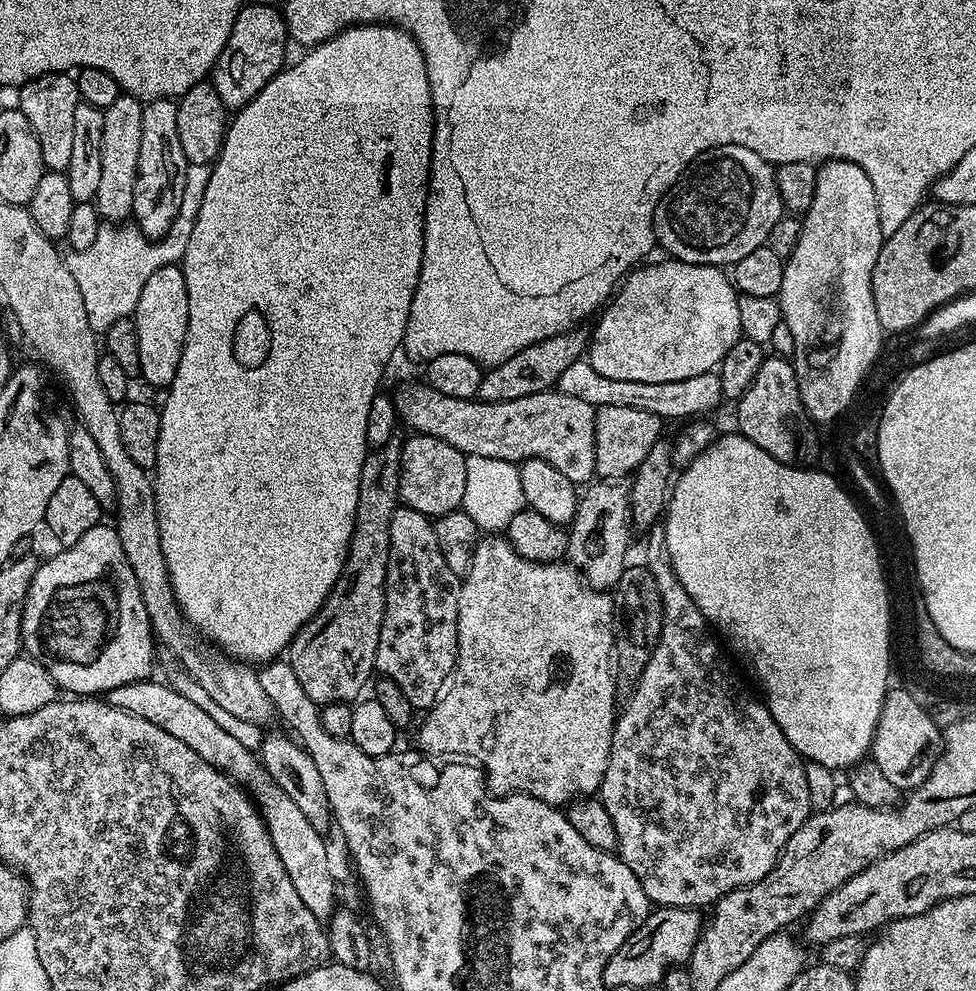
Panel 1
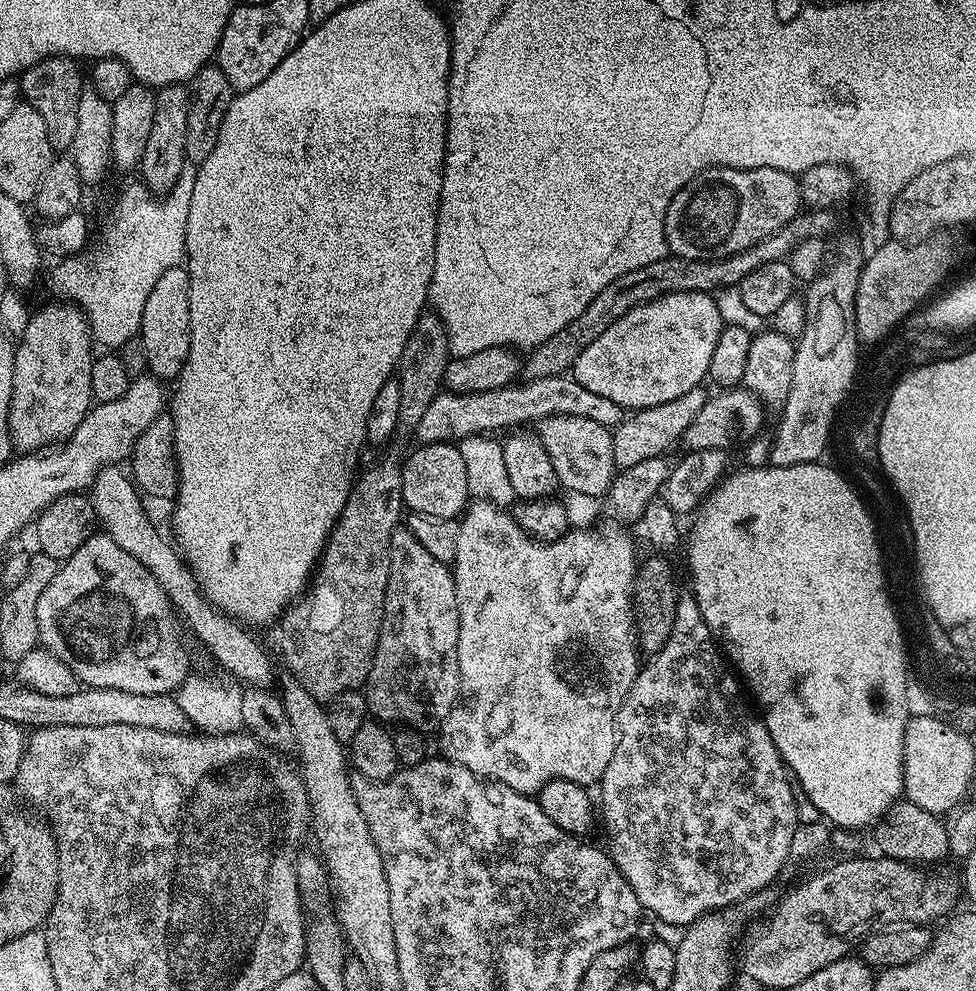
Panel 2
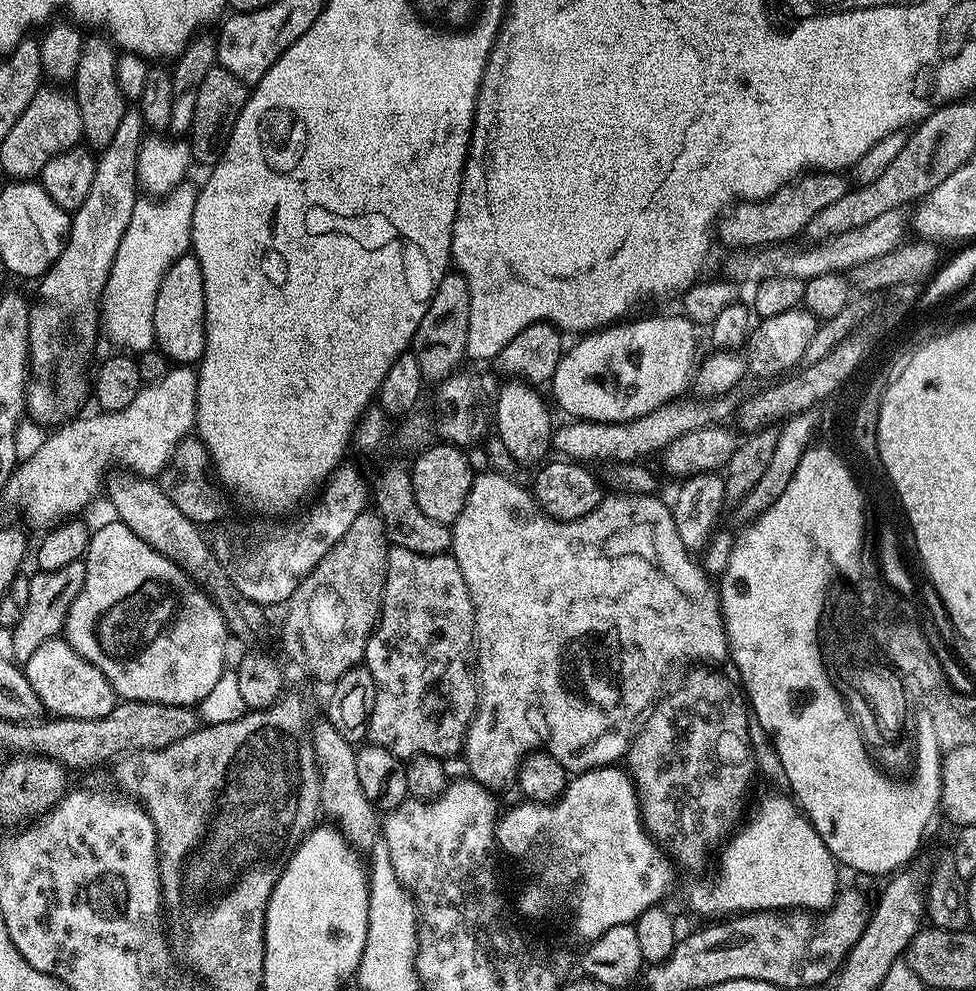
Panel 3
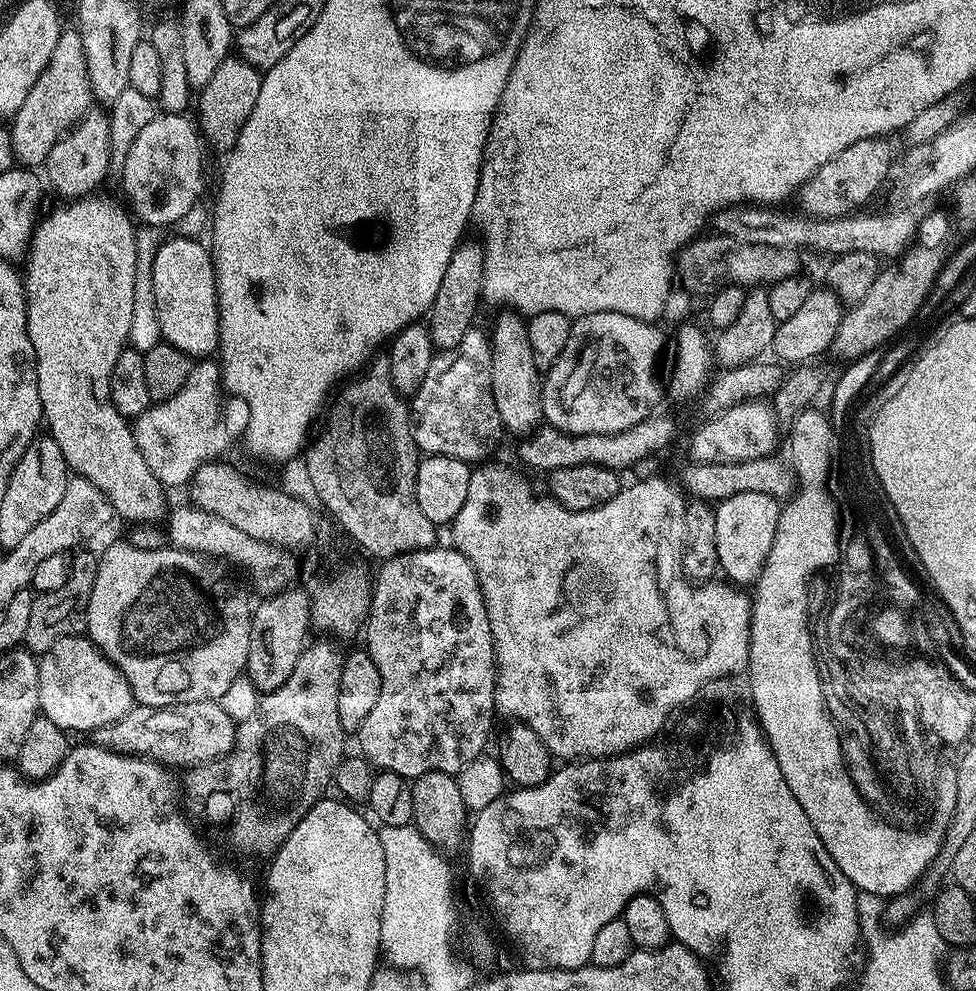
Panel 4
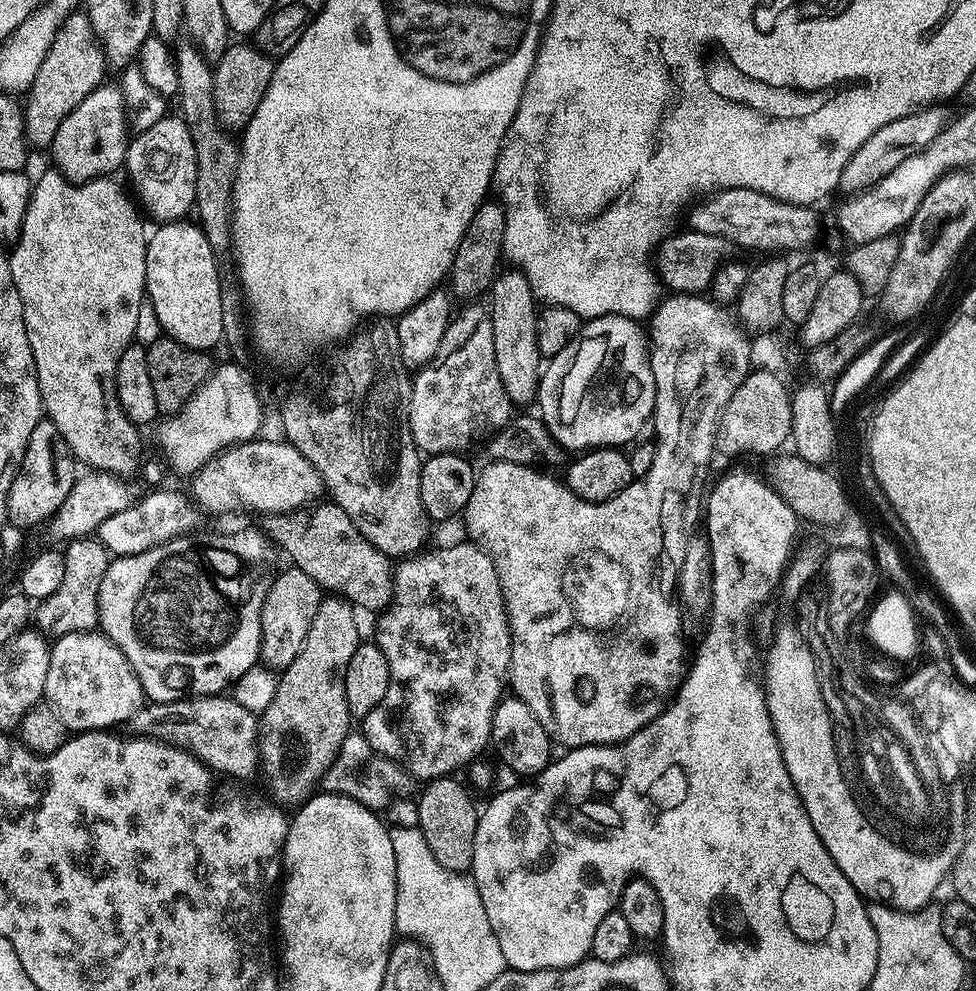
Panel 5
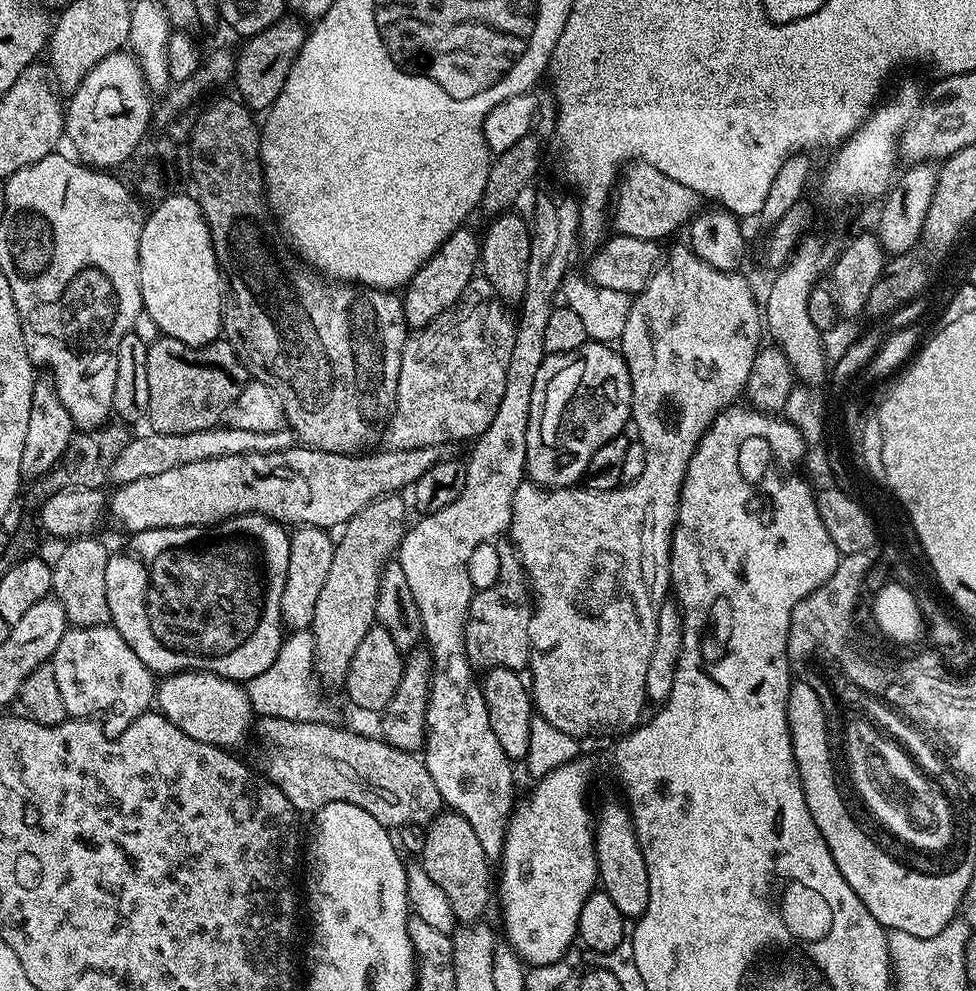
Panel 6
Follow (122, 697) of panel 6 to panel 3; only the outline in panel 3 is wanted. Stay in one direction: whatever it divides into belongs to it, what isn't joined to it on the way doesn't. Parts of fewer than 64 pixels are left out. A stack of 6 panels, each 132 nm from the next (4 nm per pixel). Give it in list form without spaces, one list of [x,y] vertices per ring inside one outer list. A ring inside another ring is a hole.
[[[57,638],[42,642],[34,654],[24,665],[24,676],[34,686],[34,694],[44,704],[45,709],[53,717],[82,718],[83,720],[93,720],[94,718],[106,718],[116,709],[118,697],[116,692],[106,682],[106,676],[98,666],[86,662],[78,650],[74,650],[68,645],[67,640]]]

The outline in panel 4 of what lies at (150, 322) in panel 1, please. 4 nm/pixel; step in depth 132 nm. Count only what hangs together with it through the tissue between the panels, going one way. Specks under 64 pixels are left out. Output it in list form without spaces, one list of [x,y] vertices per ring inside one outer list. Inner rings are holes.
[[[179,234],[173,235],[173,240],[168,240],[159,249],[158,247],[152,254],[152,285],[154,286],[154,302],[158,310],[158,326],[160,327],[160,334],[163,343],[174,346],[178,350],[182,350],[188,356],[193,358],[208,358],[217,351],[220,342],[220,319],[218,318],[218,306],[216,305],[216,271],[212,265],[212,254],[207,247],[200,245],[199,239],[191,236],[181,236]]]

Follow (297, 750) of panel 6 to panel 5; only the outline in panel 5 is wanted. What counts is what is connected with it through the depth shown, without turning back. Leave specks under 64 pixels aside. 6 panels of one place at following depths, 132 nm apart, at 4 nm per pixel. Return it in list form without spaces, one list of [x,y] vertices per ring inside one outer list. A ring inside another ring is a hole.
[[[228,694],[198,696],[158,704],[145,703],[132,715],[131,727],[139,735],[151,736],[175,748],[196,756],[213,773],[221,777],[233,776],[236,780],[248,780],[257,775],[260,763],[260,722],[257,713],[246,710]],[[349,734],[340,743],[340,751],[333,759],[332,765],[324,771],[322,788],[325,792],[342,794],[354,798],[362,806],[373,810],[386,810],[396,801],[411,797],[413,777],[409,776],[399,764],[379,756],[366,742],[363,734]]]

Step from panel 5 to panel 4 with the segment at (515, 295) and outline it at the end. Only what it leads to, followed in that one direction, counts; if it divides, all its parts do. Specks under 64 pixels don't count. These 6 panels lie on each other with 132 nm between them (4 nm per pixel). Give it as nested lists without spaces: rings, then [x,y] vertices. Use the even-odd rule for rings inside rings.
[[[503,311],[496,325],[493,326],[492,332],[490,331],[490,343],[492,346],[492,365],[490,366],[490,374],[492,375],[492,393],[494,394],[494,406],[498,406],[498,414],[500,420],[504,424],[505,429],[509,433],[511,432],[524,432],[520,434],[528,434],[533,430],[541,427],[542,421],[544,420],[544,411],[542,410],[542,398],[540,397],[540,389],[542,387],[542,370],[538,366],[534,366],[534,350],[530,350],[530,334],[528,333],[528,325],[525,317],[511,311]]]

